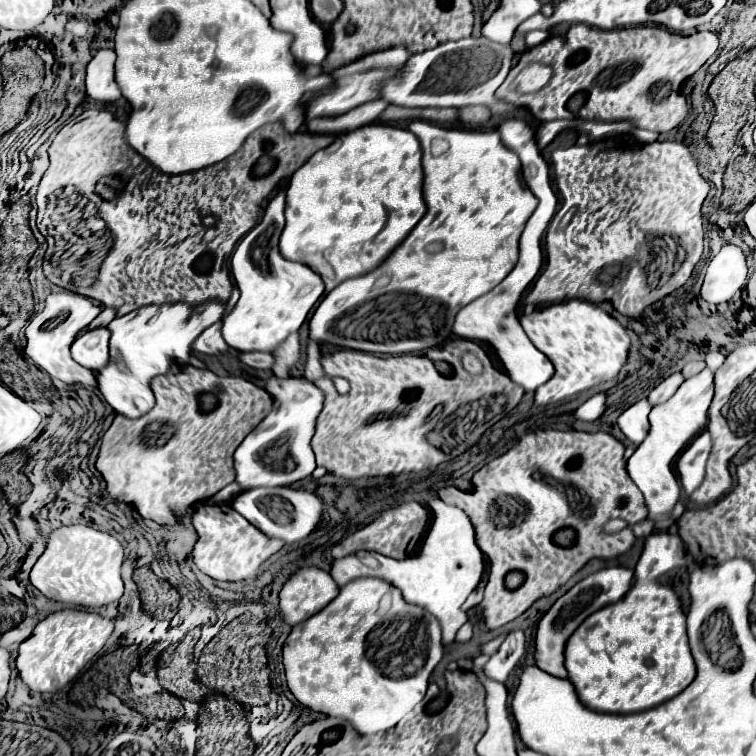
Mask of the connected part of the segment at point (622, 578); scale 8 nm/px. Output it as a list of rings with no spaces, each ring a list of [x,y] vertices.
[[[616,566],[616,568],[602,568],[596,574],[586,576],[584,580],[580,580],[578,584],[574,584],[564,596],[560,596],[552,608],[544,614],[544,618],[538,622],[536,628],[536,650],[534,650],[534,662],[540,670],[548,672],[550,676],[556,678],[568,678],[566,666],[564,666],[564,648],[568,638],[576,632],[576,628],[594,612],[598,612],[600,608],[618,602],[620,598],[624,598],[624,594],[630,590],[630,582],[632,582],[632,570]]]

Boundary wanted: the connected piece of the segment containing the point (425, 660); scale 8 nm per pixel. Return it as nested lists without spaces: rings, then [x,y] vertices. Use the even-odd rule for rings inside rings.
[[[358,578],[342,586],[338,598],[320,610],[320,614],[294,626],[284,642],[282,654],[288,688],[302,706],[326,716],[344,718],[360,734],[376,734],[396,726],[424,698],[428,678],[442,660],[444,646],[440,642],[440,624],[430,612],[406,604],[394,586],[378,578]],[[384,596],[390,598],[388,606],[382,604]]]

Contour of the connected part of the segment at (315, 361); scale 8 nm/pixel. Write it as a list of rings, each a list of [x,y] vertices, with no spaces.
[[[312,340],[307,342],[307,361],[304,370],[304,377],[310,381],[315,381],[324,376],[319,356],[320,348]]]

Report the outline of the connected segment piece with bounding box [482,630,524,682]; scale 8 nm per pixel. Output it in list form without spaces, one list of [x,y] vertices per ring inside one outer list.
[[[510,632],[500,650],[484,664],[484,674],[490,678],[490,680],[496,680],[496,682],[506,682],[510,670],[516,666],[516,662],[522,658],[524,654],[524,632]]]

